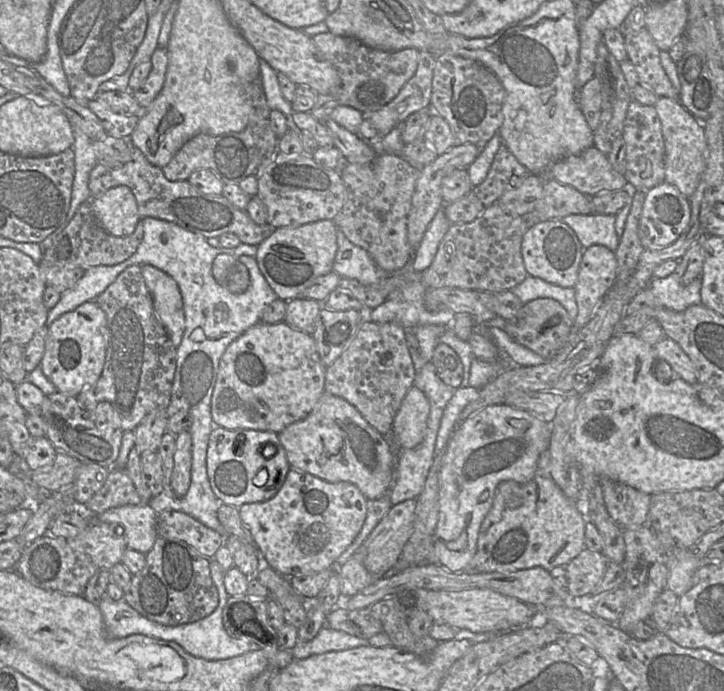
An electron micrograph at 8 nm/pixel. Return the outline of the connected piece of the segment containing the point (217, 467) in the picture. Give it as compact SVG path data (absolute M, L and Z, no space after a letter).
M215 427L209 436L206 465L215 496L222 503L237 508L274 497L291 469L279 433L252 429L229 430L223 427Z

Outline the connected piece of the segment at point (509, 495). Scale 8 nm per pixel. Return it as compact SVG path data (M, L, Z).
M547 448L539 457L532 480L527 483L506 480L498 485L491 509L480 526L477 550L465 570L455 572L508 573L533 567L549 571L557 566L565 566L586 548L585 525L586 518L579 511L577 503L563 493L551 475L551 457Z

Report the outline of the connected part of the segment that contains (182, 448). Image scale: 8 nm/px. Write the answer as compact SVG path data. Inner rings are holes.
M189 430L176 435L175 442L171 489L181 498L186 495L191 482L192 438Z

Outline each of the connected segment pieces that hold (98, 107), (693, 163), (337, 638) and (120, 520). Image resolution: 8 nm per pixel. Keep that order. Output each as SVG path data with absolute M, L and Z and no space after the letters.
M97 97L88 103L88 107L99 118L107 135L114 138L129 138L140 120L137 115L114 112Z
M658 97L653 105L658 114L665 146L665 181L689 198L696 190L705 168L706 139L701 121L696 119L679 99Z
M323 626L310 641L297 643L291 650L294 659L305 659L313 655L330 651L341 651L367 646L368 640L352 636L344 631Z
M144 503L108 509L96 515L94 521L120 526L127 548L145 555L158 538L157 517L149 503Z

